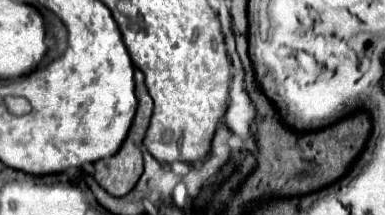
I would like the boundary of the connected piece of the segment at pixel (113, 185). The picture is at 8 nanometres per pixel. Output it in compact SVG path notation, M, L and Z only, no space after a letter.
M135 69L135 95L139 97L139 109L137 109L137 115L135 115L135 121L131 125L131 133L127 135L127 141L123 143L123 147L119 149L119 153L111 159L103 159L103 161L97 161L95 163L95 181L113 197L125 197L139 181L141 173L143 173L143 153L141 153L141 143L143 143L143 137L145 137L145 131L149 127L149 119L151 119L151 113L153 113L153 99L149 97L147 93L147 87L145 87L145 77L139 69Z

